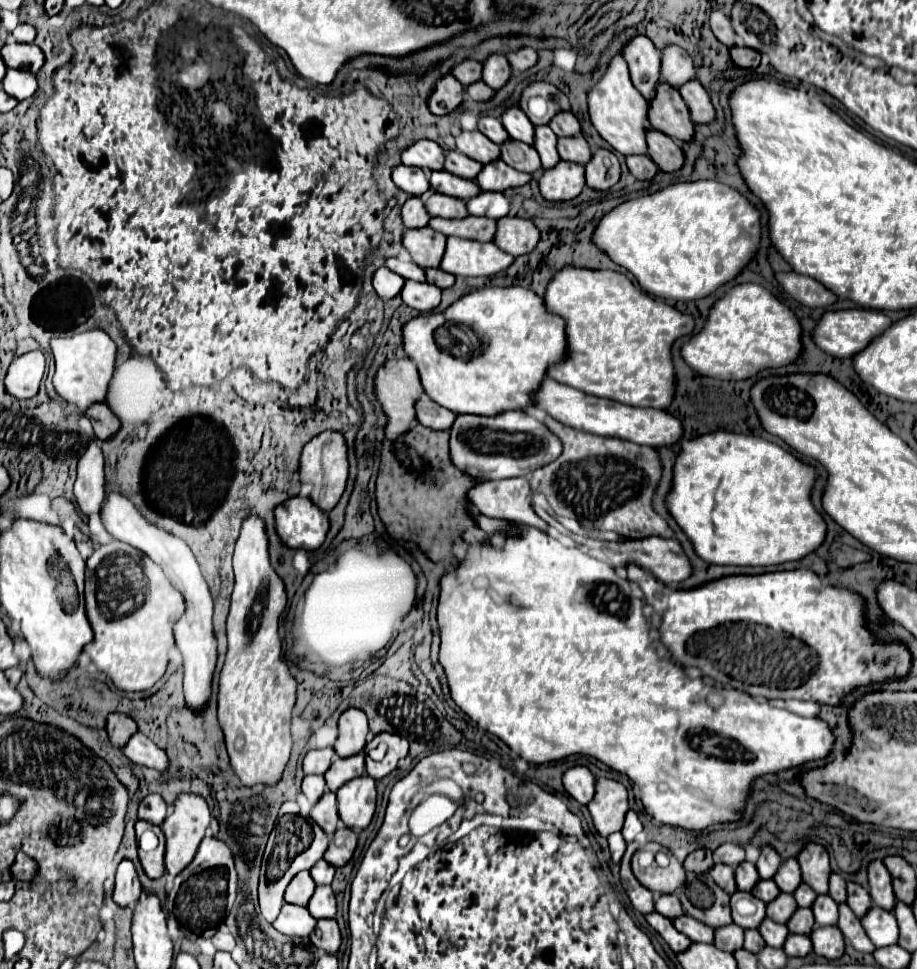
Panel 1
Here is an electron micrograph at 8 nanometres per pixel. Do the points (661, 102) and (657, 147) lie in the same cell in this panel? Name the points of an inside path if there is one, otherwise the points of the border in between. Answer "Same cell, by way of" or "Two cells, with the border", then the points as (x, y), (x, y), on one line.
Two cells, with the border (651, 128), (657, 129), (658, 131), (665, 133), (666, 135), (668, 135), (668, 137), (676, 138), (677, 140), (680, 140), (682, 143)

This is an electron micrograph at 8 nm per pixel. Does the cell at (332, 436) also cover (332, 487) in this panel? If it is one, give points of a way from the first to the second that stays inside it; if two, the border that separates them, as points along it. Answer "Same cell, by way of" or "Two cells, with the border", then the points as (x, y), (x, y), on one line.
Same cell, by way of (327, 461)

